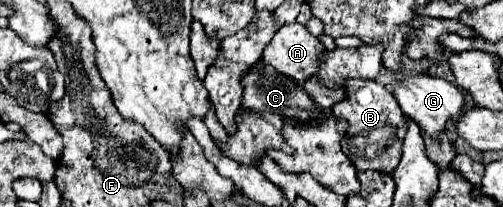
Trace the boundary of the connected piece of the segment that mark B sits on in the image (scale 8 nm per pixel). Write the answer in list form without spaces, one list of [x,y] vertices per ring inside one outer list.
[[[346,79],[344,81],[346,99],[332,107],[338,119],[348,121],[348,131],[342,137],[344,155],[356,165],[358,171],[386,171],[392,173],[402,157],[402,139],[408,127],[408,119],[400,111],[396,99],[388,87],[370,79]]]

